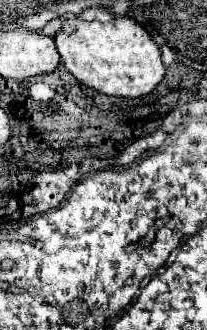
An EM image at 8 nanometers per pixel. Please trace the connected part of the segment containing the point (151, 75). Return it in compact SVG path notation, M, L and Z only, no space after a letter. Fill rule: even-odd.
M130 16L114 18L108 24L98 20L84 22L80 18L68 18L62 22L62 30L54 36L58 54L64 68L82 84L96 88L110 96L146 96L164 78L164 64L160 60L160 48L154 38Z

